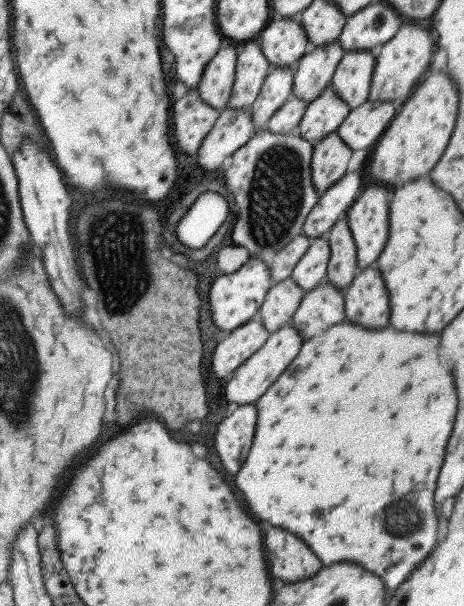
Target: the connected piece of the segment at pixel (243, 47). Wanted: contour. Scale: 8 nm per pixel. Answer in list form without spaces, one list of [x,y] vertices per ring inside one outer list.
[[[257,39],[238,45],[232,92],[225,107],[249,108],[258,96],[269,69]]]

